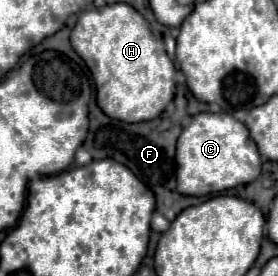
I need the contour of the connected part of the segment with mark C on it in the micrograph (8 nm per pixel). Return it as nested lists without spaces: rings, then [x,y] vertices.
[[[198,113],[180,133],[176,147],[176,179],[182,195],[204,197],[252,183],[262,171],[260,153],[244,123],[228,113]]]

